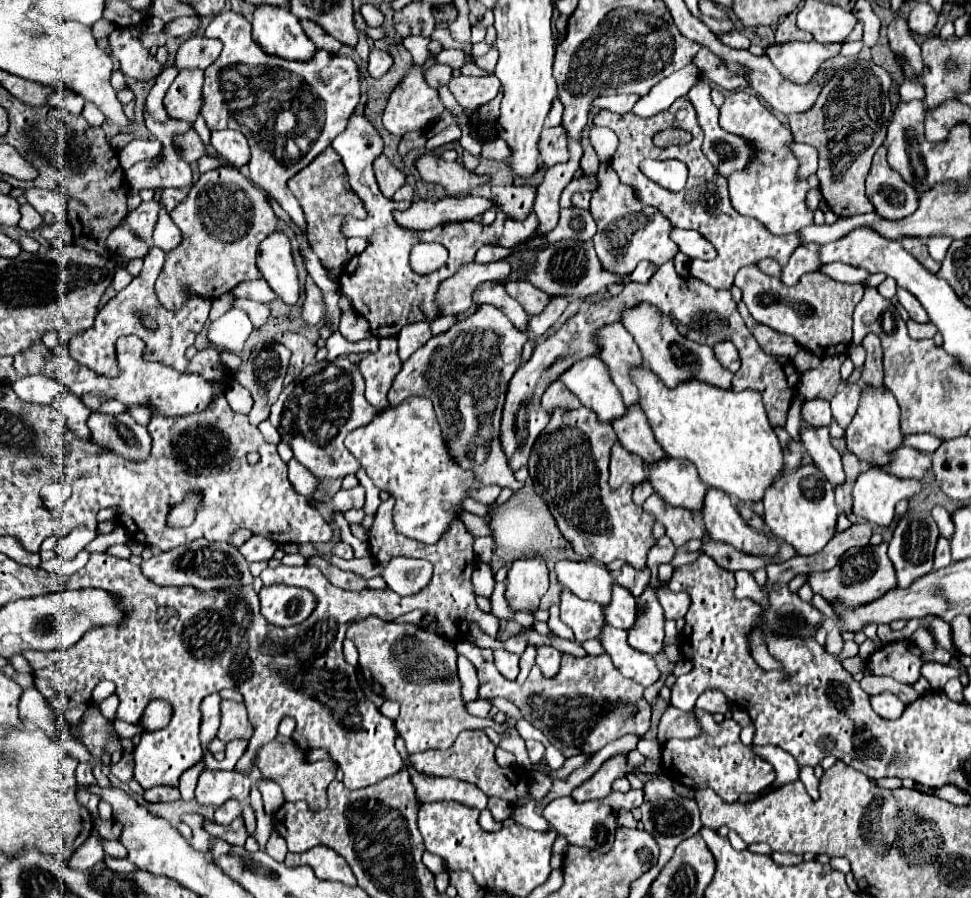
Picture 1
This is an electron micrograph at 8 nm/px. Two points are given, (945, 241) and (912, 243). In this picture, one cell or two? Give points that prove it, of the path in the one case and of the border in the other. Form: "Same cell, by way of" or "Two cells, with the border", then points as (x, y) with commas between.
Two cells, with the border (924, 239), (929, 254), (931, 255), (931, 258), (941, 260)

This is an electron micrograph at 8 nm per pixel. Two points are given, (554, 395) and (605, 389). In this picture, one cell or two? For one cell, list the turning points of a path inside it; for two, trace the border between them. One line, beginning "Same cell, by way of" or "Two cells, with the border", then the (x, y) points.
Two cells, with the border (557, 380), (559, 382), (562, 382), (565, 386), (567, 386), (569, 390), (572, 390), (577, 395), (577, 398), (579, 398), (582, 405)

